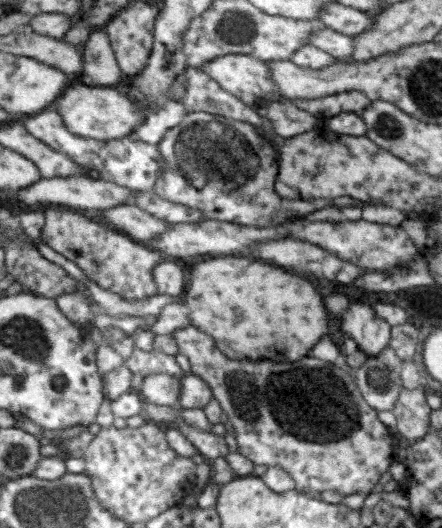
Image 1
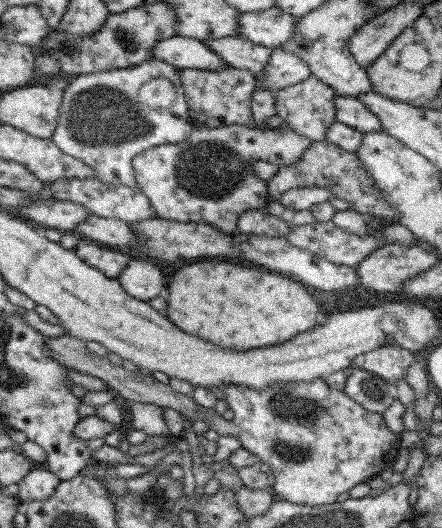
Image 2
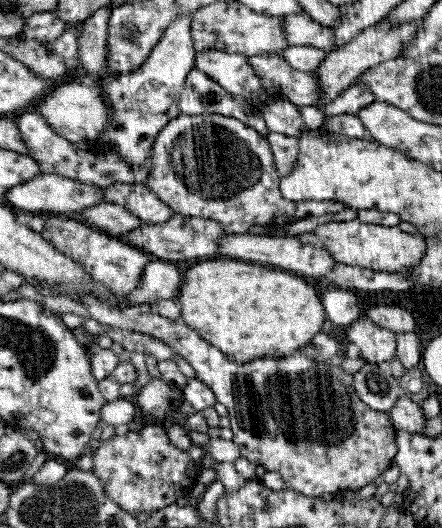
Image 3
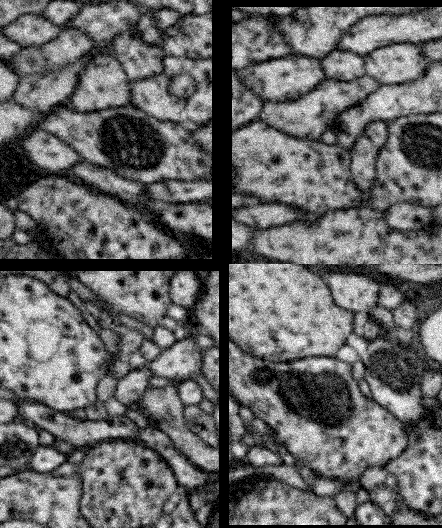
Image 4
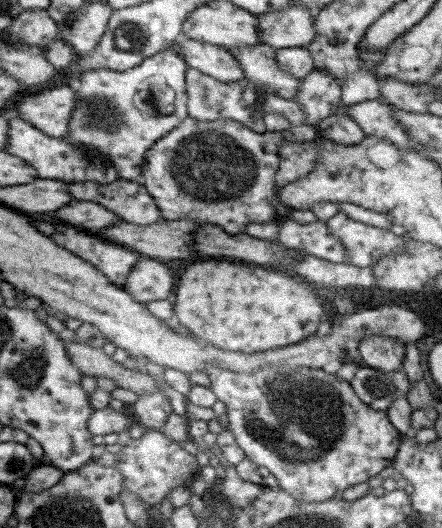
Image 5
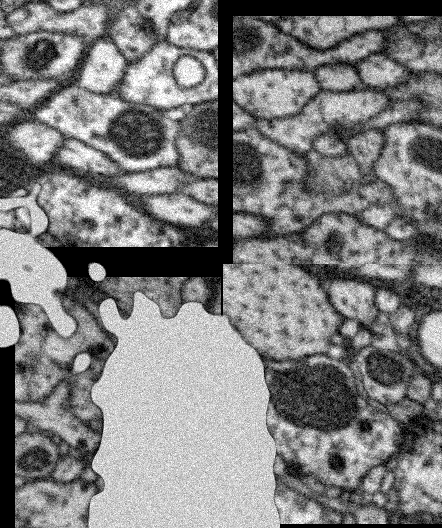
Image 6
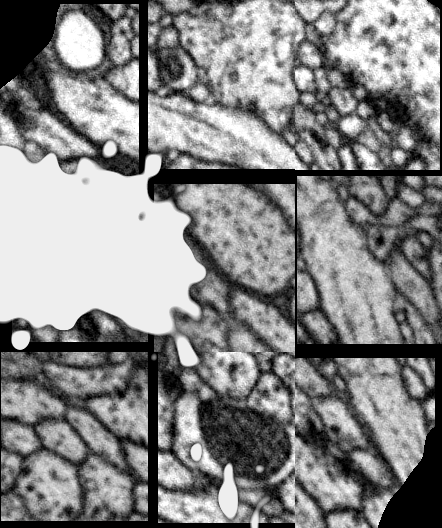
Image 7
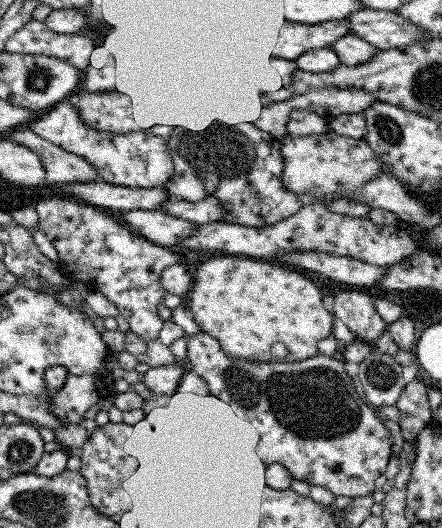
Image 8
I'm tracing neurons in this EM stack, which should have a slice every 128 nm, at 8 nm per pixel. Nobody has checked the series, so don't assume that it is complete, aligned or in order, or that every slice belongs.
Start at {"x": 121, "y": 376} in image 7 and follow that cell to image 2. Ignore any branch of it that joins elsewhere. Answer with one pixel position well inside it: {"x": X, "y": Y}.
{"x": 285, "y": 69}

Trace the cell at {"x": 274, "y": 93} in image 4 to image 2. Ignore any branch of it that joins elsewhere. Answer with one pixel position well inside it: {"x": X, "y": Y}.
{"x": 185, "y": 54}

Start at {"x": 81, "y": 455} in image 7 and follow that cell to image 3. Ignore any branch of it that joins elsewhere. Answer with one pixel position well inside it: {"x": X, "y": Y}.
{"x": 302, "y": 30}

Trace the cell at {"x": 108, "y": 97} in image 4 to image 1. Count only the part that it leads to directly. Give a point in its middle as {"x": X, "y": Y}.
{"x": 101, "y": 69}

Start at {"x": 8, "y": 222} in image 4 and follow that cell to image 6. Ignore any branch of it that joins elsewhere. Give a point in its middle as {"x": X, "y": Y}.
{"x": 0, "y": 218}

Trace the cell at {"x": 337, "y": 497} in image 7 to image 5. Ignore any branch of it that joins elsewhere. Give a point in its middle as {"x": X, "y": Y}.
{"x": 54, "y": 158}

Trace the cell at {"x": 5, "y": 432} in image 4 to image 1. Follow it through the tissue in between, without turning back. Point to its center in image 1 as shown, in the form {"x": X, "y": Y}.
{"x": 13, "y": 453}

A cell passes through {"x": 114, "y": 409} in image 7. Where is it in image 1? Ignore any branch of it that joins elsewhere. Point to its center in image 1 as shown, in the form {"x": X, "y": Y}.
{"x": 203, "y": 95}

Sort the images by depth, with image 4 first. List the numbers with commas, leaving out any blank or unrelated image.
4, 6, 8, 1, 3, 5, 2, 7

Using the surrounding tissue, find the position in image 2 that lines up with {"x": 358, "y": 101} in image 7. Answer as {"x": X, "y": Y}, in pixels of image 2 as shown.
{"x": 195, "y": 472}

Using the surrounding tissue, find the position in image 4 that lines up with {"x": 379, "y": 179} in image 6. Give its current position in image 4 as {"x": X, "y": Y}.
{"x": 377, "y": 170}

